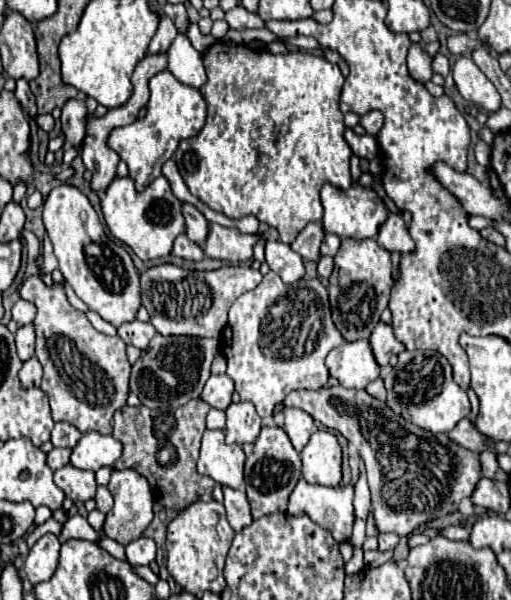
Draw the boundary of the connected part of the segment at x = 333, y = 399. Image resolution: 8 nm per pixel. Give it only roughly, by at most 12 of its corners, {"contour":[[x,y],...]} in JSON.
{"contour":[[294,390],[366,464],[378,534],[454,512],[476,452],[366,390]]}

